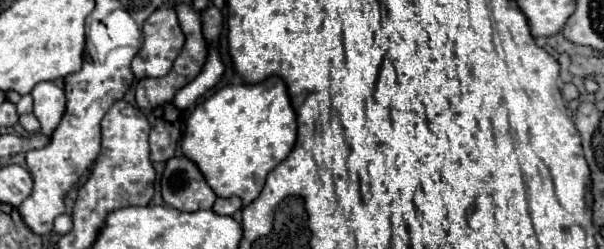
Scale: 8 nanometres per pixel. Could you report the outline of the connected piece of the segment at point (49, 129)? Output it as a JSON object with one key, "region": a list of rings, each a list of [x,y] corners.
{"region":[[[39,82],[33,90],[33,114],[41,122],[41,132],[51,136],[65,112],[65,92],[53,82]]]}

